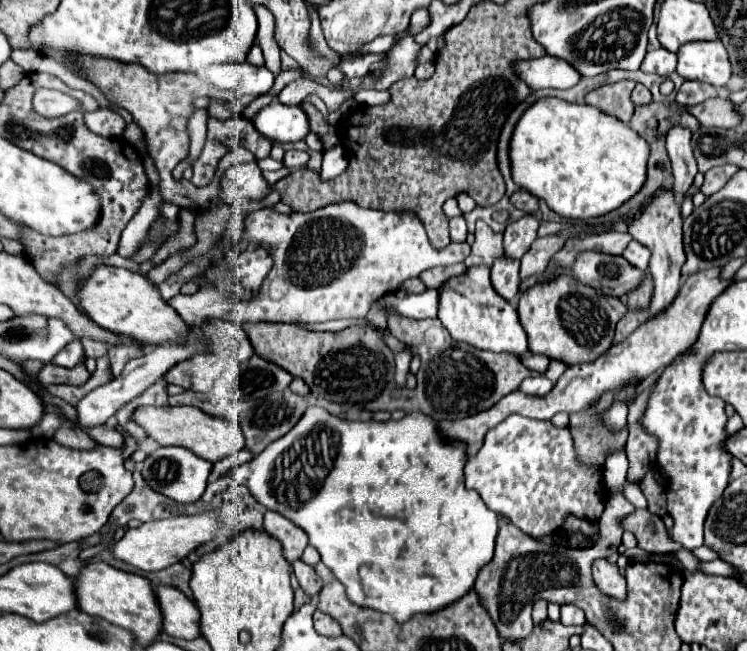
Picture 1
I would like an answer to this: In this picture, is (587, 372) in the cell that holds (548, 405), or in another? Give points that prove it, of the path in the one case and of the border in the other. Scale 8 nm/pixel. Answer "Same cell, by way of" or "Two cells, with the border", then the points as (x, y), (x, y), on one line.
Same cell, by way of (568, 377), (576, 373)

